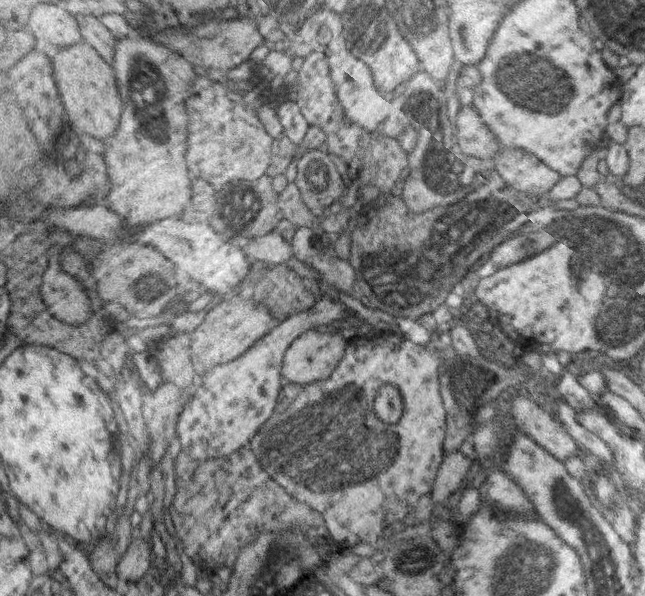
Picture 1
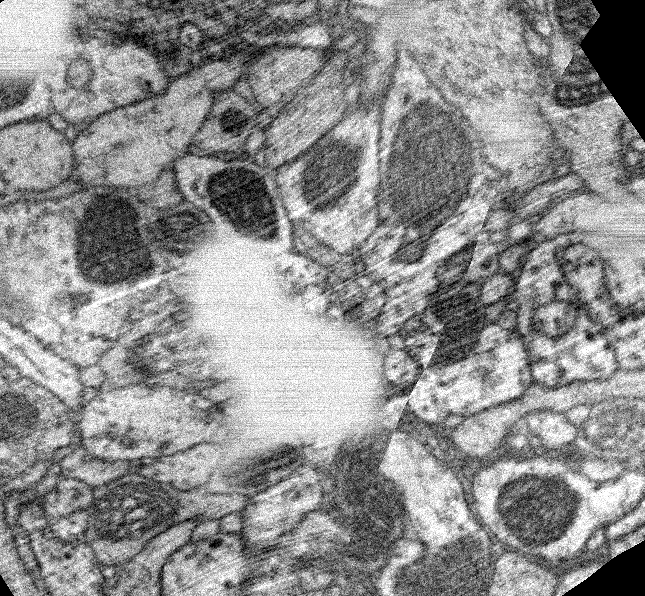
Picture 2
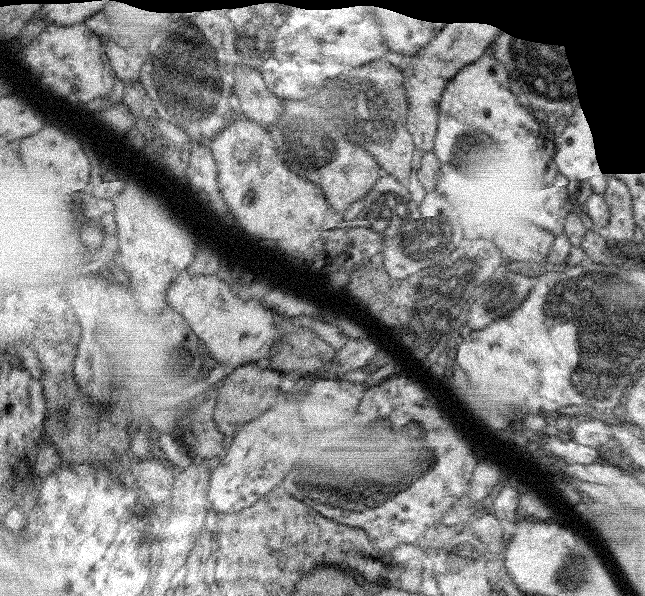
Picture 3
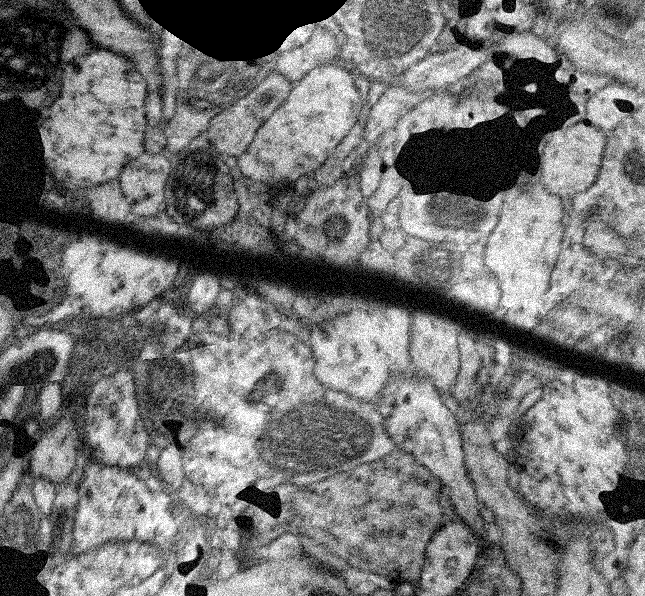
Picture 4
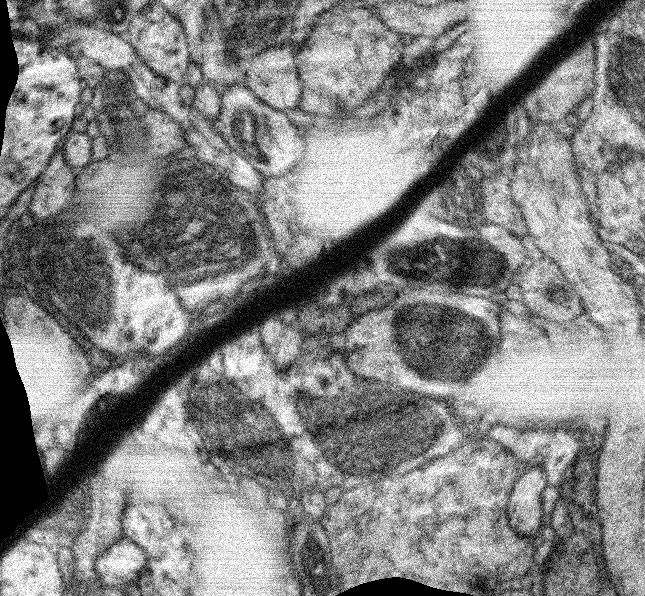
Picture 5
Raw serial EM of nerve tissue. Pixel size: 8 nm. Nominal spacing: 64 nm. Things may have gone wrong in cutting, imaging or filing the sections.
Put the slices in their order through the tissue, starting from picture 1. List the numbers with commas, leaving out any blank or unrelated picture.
1, 3, 4, 2, 5

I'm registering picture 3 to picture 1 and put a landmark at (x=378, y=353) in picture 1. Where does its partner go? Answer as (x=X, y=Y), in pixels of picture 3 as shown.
(x=402, y=389)

